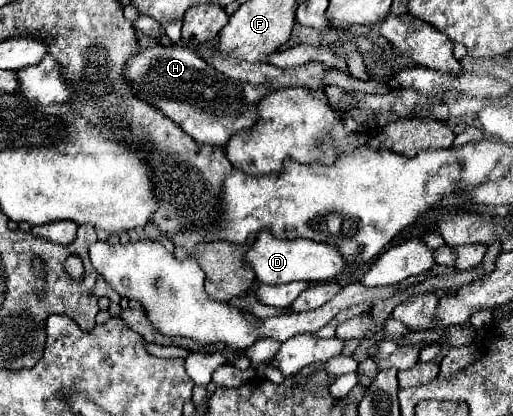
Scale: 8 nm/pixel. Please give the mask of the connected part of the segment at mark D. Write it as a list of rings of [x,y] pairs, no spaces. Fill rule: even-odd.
[[[269,230],[259,234],[257,242],[245,254],[245,260],[249,260],[251,268],[257,274],[257,280],[263,284],[289,284],[297,280],[317,284],[317,282],[333,280],[345,268],[345,260],[341,258],[341,252],[337,252],[337,248],[333,248],[331,244],[301,240],[301,238],[281,240],[281,238],[275,238]]]

